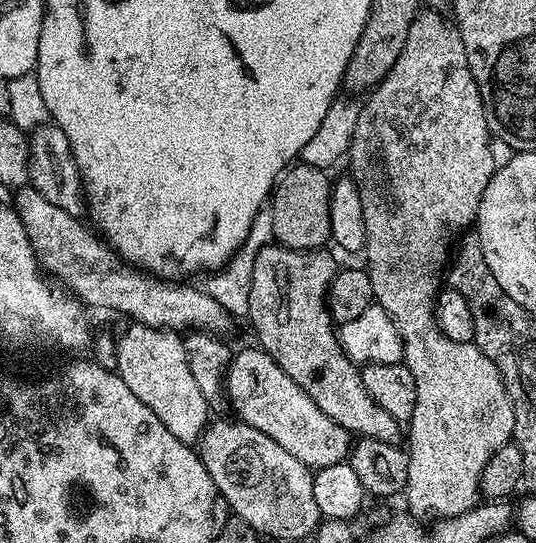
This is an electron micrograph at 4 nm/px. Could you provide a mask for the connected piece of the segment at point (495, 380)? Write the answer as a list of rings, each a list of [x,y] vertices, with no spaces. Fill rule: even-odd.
[[[472,341],[443,346],[443,350],[447,350],[447,362],[419,362],[419,366],[415,366],[412,376],[417,388],[417,400],[413,404],[413,416],[409,423],[411,431],[405,434],[405,449],[411,469],[405,491],[406,509],[415,516],[432,514],[435,520],[468,514],[477,505],[481,498],[479,481],[483,469],[497,448],[512,441],[514,432],[512,401],[492,360],[487,359]],[[455,494],[459,502],[454,502]]]

